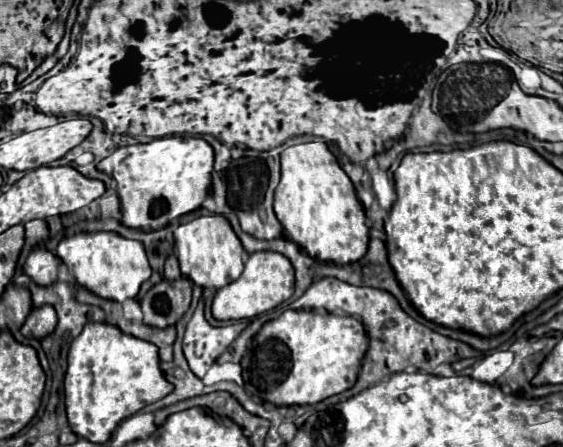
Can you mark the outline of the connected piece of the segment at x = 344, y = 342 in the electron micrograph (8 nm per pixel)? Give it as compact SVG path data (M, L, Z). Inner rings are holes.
M285 311L277 319L267 321L253 337L253 361L249 365L251 393L273 405L313 405L331 395L351 389L357 381L361 359L369 347L369 339L361 321L351 315L319 315L313 311Z

